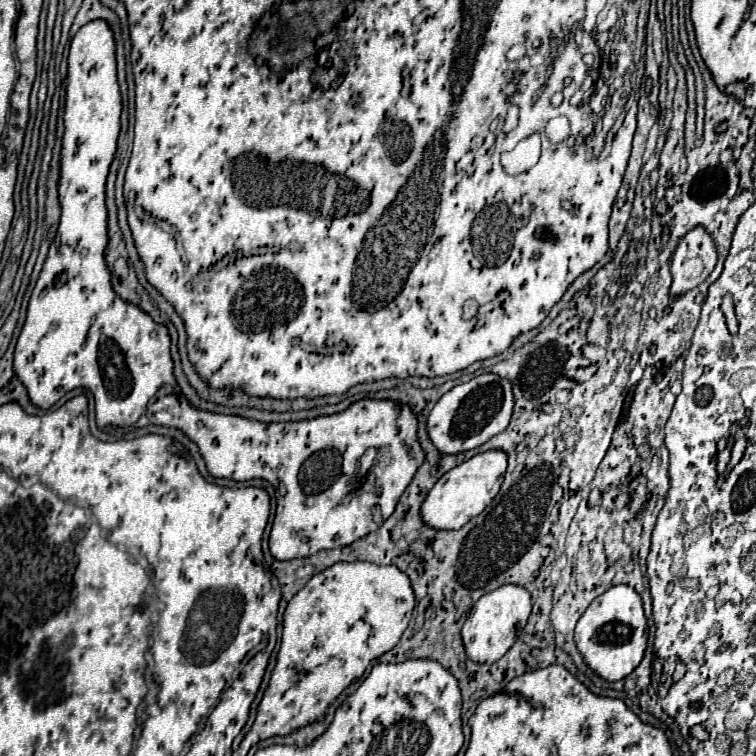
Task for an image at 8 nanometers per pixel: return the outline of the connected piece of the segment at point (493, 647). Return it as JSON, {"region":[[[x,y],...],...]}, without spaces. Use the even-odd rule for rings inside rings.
{"region":[[[508,584],[508,586],[500,586],[494,592],[488,592],[486,596],[482,596],[472,606],[472,612],[466,618],[464,628],[462,628],[466,656],[474,662],[488,662],[488,664],[500,660],[516,642],[518,632],[526,626],[530,612],[532,612],[530,592],[522,586]]]}

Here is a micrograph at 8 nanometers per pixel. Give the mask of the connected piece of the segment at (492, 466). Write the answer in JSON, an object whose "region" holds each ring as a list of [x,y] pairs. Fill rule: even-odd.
{"region":[[[488,450],[452,468],[434,484],[434,488],[428,492],[420,508],[420,516],[424,524],[428,524],[434,530],[462,528],[470,518],[478,516],[494,500],[494,496],[502,486],[504,472],[506,472],[506,452],[502,450]]]}

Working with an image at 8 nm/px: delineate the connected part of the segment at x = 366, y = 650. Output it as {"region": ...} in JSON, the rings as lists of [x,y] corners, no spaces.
{"region":[[[338,562],[312,576],[310,582],[288,602],[288,608],[284,612],[282,644],[276,666],[258,706],[256,720],[244,738],[244,750],[254,744],[254,738],[270,738],[276,734],[284,736],[310,722],[322,720],[328,704],[332,704],[344,688],[348,688],[364,674],[370,660],[386,654],[398,644],[412,618],[414,606],[416,600],[410,580],[396,566],[378,566],[370,562]]]}

